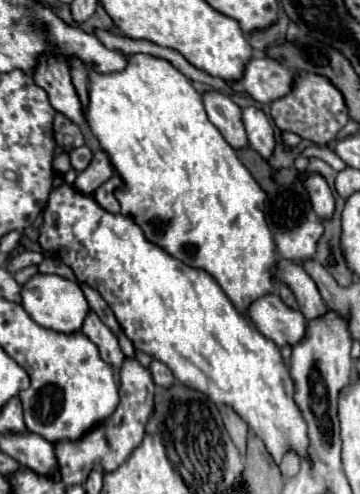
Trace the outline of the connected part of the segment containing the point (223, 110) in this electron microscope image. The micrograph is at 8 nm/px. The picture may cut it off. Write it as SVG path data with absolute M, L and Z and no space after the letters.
M221 92L203 94L203 102L209 114L209 120L217 126L217 130L227 140L227 144L235 150L249 148L247 132L241 120L241 108Z

